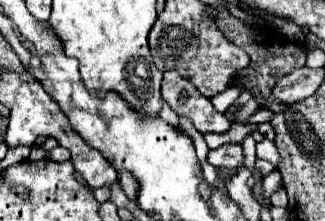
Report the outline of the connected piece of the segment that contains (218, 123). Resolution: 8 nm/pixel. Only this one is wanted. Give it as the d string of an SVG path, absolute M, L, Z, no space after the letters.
M165 71L161 83L161 95L165 103L177 113L187 117L199 133L225 133L231 123L225 115L217 113L211 101L201 95L195 85L183 79L177 71Z

